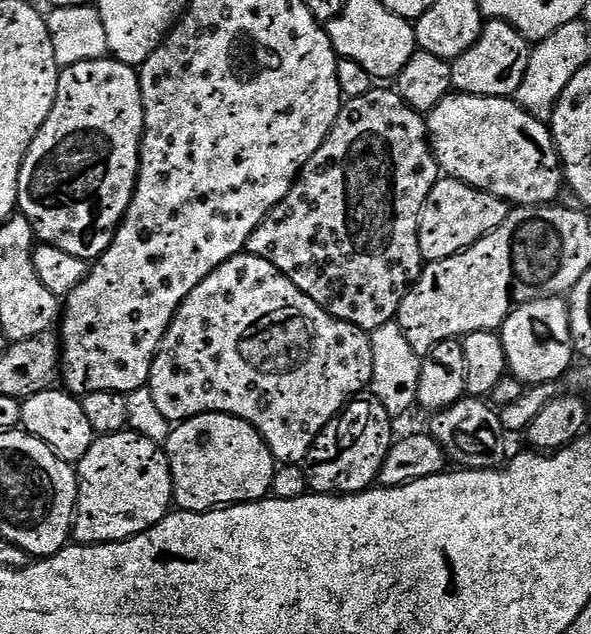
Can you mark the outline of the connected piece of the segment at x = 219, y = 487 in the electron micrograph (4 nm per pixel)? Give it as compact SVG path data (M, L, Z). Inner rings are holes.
M204 413L174 424L172 429L173 434L170 435L169 442L164 442L163 448L173 476L173 499L184 512L208 513L210 509L259 501L270 496L275 468L273 453L259 435L259 431L251 427L251 423L226 413Z

